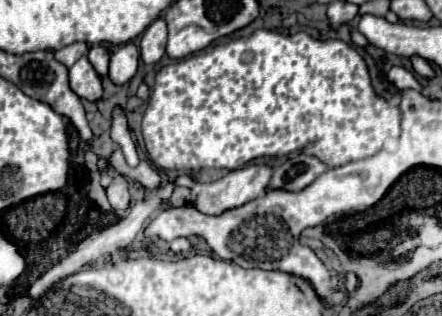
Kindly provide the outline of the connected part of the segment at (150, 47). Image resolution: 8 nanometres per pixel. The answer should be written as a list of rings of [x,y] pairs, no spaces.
[[[163,18],[155,20],[141,36],[141,60],[145,64],[157,64],[165,54],[167,24]]]

